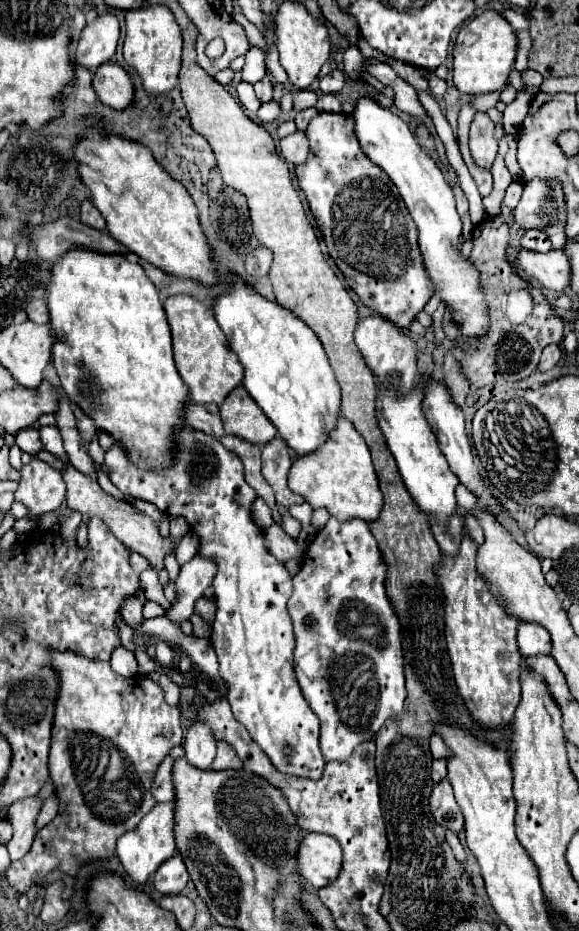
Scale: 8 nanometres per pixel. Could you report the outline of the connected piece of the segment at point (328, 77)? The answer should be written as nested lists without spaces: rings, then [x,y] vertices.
[[[332,69],[320,79],[320,91],[322,93],[338,93],[344,87],[344,81],[346,81],[344,73],[340,69]]]

